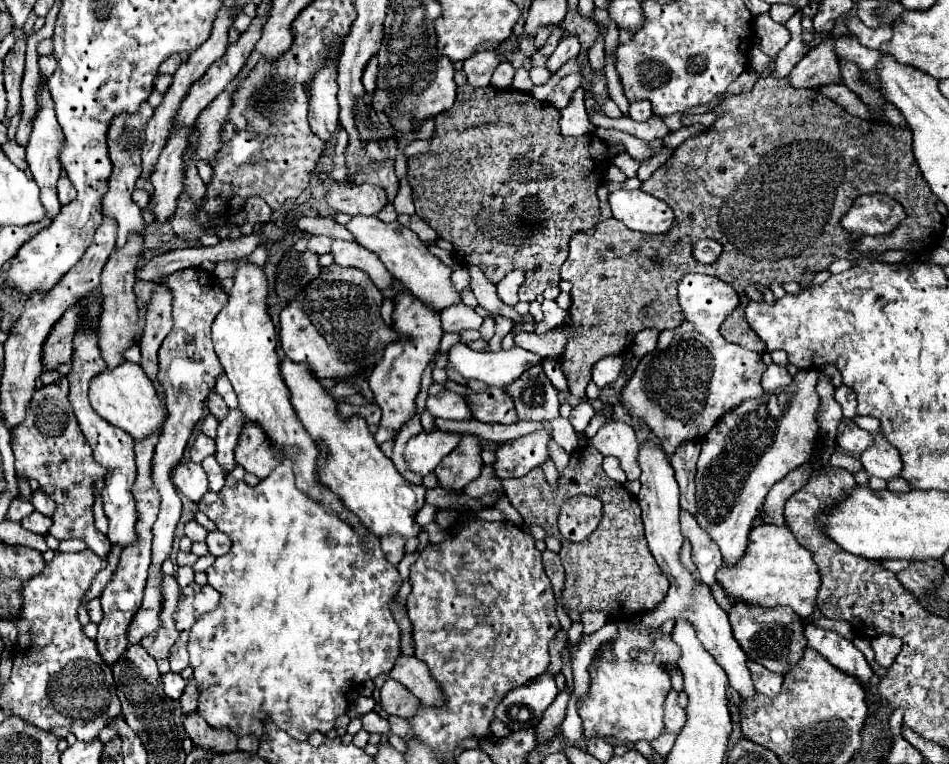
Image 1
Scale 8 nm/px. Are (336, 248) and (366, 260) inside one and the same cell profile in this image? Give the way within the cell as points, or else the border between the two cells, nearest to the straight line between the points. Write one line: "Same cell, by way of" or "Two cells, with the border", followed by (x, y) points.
Same cell, by way of (351, 251)

